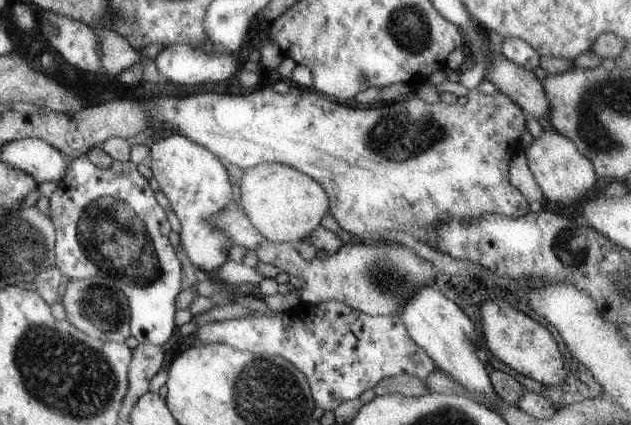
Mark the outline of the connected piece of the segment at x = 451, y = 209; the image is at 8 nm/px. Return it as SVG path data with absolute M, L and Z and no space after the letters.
M260 85L254 92L240 94L240 96L234 96L234 94L192 94L192 96L182 96L182 98L158 98L158 100L145 101L142 106L145 113L149 116L149 124L146 129L143 129L143 132L137 133L126 140L129 145L139 145L144 139L150 139L154 135L158 135L160 138L161 133L166 130L170 131L171 134L178 133L188 138L191 142L206 148L206 151L218 157L223 163L230 163L243 170L246 167L254 167L259 163L266 162L293 167L299 172L304 172L310 179L314 178L324 188L328 202L327 214L336 221L338 227L344 230L344 232L348 232L348 234L352 234L356 238L362 238L363 242L378 242L380 232L383 230L390 232L395 230L407 233L414 240L422 242L422 244L430 247L430 249L436 250L435 233L437 229L449 224L452 220L482 217L485 213L519 218L529 212L526 198L506 181L509 168L508 162L521 149L519 139L525 130L526 115L510 98L507 98L498 91L494 92L492 96L486 96L475 87L468 89L466 97L468 100L462 106L457 103L444 103L443 101L426 104L426 102L423 102L414 95L389 104L358 106L351 103L330 102L328 98L322 98L319 93L312 89L300 89L291 86L291 90L286 92L286 94L277 94L270 87Z

